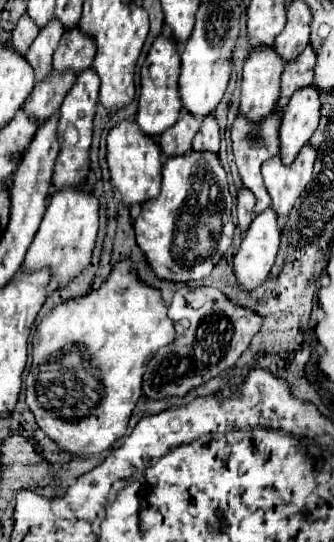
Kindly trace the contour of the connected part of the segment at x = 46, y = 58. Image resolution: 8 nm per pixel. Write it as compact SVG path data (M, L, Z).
M54 16L44 28L40 28L38 36L34 38L34 42L32 42L26 58L28 58L28 62L34 68L36 80L46 78L48 72L52 70L52 54L54 54L54 50L58 46L58 40L60 40L62 32L64 32L64 26Z

